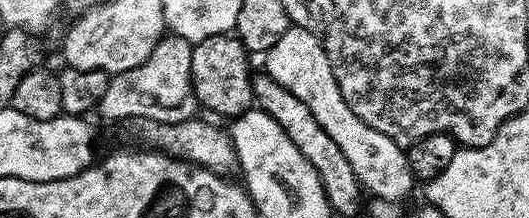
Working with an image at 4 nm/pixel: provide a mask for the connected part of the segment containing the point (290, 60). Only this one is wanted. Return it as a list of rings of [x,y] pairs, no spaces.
[[[290,26],[284,37],[280,37],[280,41],[276,41],[276,45],[265,52],[264,59],[265,74],[280,81],[280,85],[284,85],[288,93],[296,93],[296,97],[300,97],[300,101],[304,101],[304,105],[312,109],[312,117],[316,117],[324,133],[328,133],[328,137],[332,137],[332,141],[340,145],[344,157],[348,157],[348,165],[352,165],[352,173],[356,173],[358,182],[373,198],[402,201],[416,186],[405,150],[396,141],[384,137],[384,133],[372,129],[372,125],[364,125],[364,121],[360,121],[360,117],[356,117],[356,113],[348,109],[340,93],[340,85],[336,85],[336,77],[324,49],[318,38],[308,33],[308,29]]]

